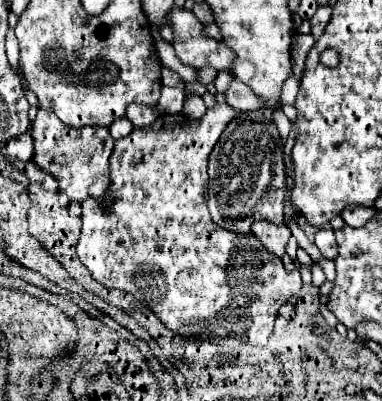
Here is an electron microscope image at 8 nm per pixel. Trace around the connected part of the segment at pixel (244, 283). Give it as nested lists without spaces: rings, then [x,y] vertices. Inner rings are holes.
[[[222,102],[222,104],[216,104],[214,108],[208,108],[208,112],[200,120],[192,120],[192,118],[186,118],[186,116],[160,116],[156,120],[158,124],[152,124],[148,128],[134,128],[126,138],[116,140],[114,152],[110,156],[110,176],[112,176],[110,190],[114,192],[116,202],[110,208],[110,212],[104,212],[100,208],[98,200],[84,200],[82,202],[82,222],[84,224],[82,224],[82,236],[76,244],[76,254],[78,254],[80,262],[86,266],[86,270],[90,272],[90,276],[96,282],[100,282],[102,286],[106,286],[110,290],[118,288],[122,292],[130,292],[136,300],[146,304],[156,314],[156,318],[166,328],[170,328],[172,332],[176,332],[180,336],[194,338],[194,340],[206,340],[206,342],[212,342],[212,344],[228,346],[228,348],[234,348],[240,342],[262,348],[262,346],[266,346],[266,342],[272,334],[272,326],[274,326],[274,320],[278,316],[278,308],[282,304],[286,304],[288,300],[292,300],[294,296],[298,296],[298,292],[302,288],[302,280],[300,280],[300,272],[296,272],[296,270],[292,274],[288,274],[284,270],[284,264],[280,260],[276,260],[276,256],[272,256],[256,240],[256,236],[250,236],[250,234],[248,236],[232,236],[232,232],[212,224],[212,220],[210,220],[210,214],[208,214],[208,208],[206,208],[206,200],[208,200],[208,172],[206,172],[208,154],[212,152],[212,148],[216,146],[222,130],[228,126],[228,122],[234,116],[236,116],[236,110]]]

